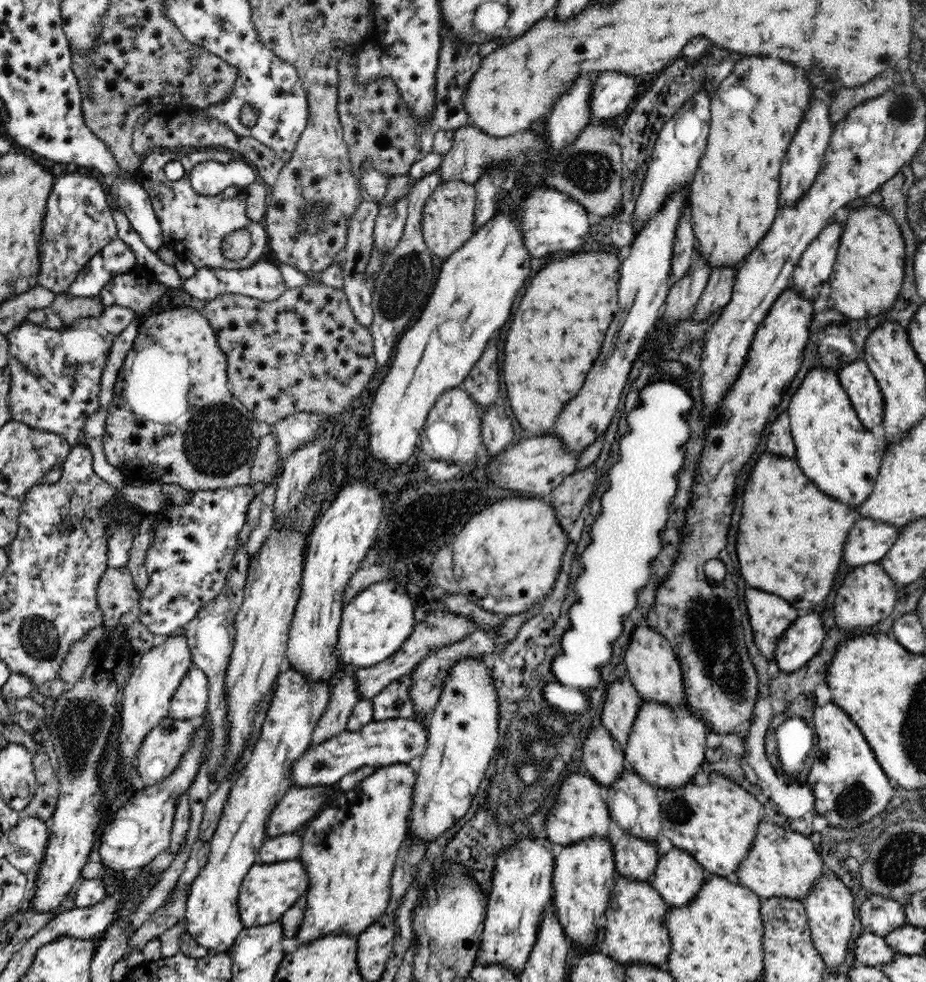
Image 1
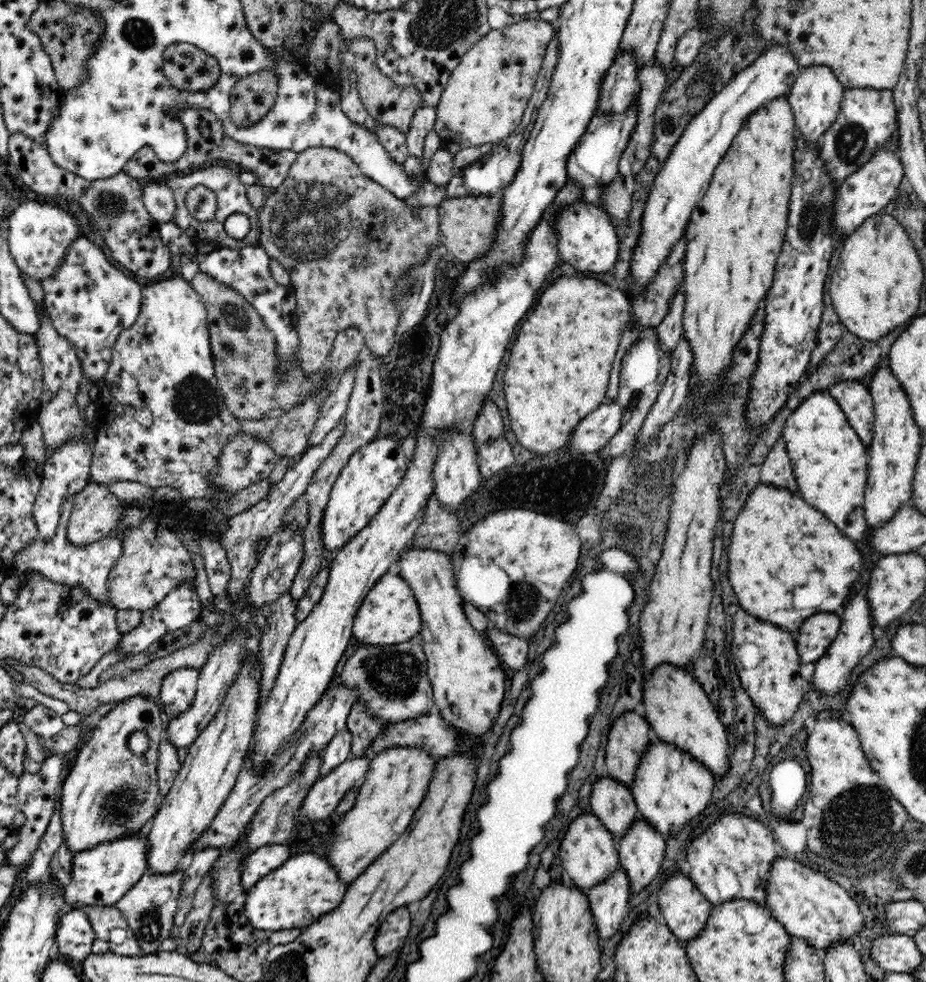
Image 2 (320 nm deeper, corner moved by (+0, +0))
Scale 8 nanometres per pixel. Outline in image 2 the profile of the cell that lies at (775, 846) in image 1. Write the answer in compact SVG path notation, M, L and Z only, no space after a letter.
M782 854L778 857L774 863L772 863L771 871L768 875L767 885L766 885L766 892L768 896L766 896L766 905L768 910L771 912L772 916L777 920L777 922L790 934L792 937L804 939L810 943L810 946L814 947L818 953L825 954L828 949L832 947L837 947L840 943L850 943L853 944L853 938L855 936L859 936L861 931L865 928L864 923L864 916L862 916L862 912L858 910L858 904L848 896L848 892L842 888L842 886L838 886L836 882L832 882L832 880L828 880L824 874L820 874L820 872L816 872L813 869L810 869L800 863L798 863L795 859L789 858Z

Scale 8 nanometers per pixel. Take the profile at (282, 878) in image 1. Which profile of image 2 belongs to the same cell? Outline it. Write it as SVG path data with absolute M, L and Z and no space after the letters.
M298 853L244 892L246 917L253 928L262 931L302 930L340 907L347 890L328 860L316 854Z

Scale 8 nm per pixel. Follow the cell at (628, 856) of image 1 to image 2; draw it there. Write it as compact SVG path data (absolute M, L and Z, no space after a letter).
M619 866L603 883L585 891L599 939L609 940L618 933L632 898L628 886L628 875Z

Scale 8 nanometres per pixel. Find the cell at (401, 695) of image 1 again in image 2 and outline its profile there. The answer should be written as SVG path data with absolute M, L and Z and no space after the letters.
M352 707L346 720L346 729L352 733L352 742L350 742L351 756L364 756L373 740L384 729L384 726L384 722L380 721L380 719L370 717L370 715L364 711L364 707Z

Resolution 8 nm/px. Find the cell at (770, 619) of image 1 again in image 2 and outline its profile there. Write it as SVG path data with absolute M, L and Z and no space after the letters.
M738 610L734 616L732 628L732 654L736 672L742 688L770 725L784 728L792 720L804 693L809 691L810 683L801 675L800 653L797 651L795 634L772 624L764 624L744 610Z

